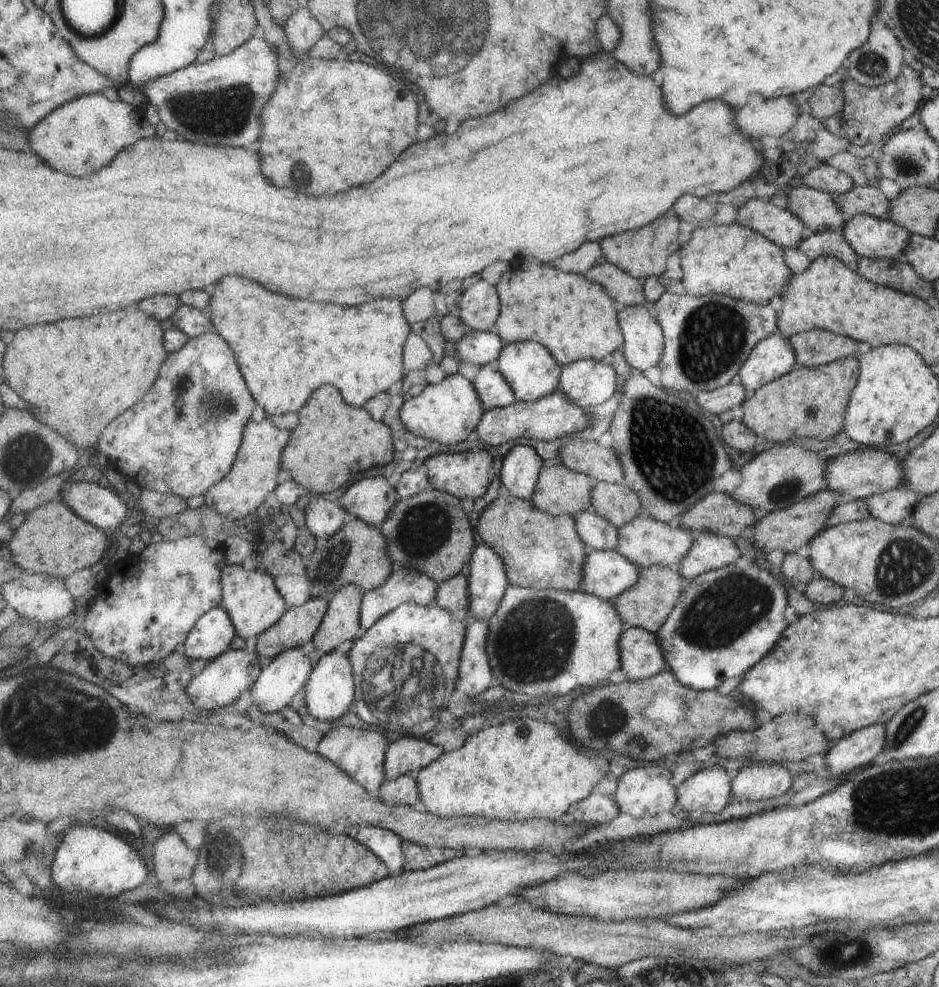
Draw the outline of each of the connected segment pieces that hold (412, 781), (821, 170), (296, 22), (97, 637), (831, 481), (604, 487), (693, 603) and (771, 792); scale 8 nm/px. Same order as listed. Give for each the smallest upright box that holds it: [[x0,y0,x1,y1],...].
[[376,774,426,812],[801,162,853,195],[284,5,326,62],[82,535,226,666],[822,448,902,502],[592,481,642,529],[620,564,787,691],[730,763,793,800]]

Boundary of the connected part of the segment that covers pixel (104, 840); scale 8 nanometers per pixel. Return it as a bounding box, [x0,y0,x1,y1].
[51,826,149,901]

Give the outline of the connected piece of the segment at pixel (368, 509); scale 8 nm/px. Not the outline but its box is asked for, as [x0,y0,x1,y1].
[341,476,399,528]

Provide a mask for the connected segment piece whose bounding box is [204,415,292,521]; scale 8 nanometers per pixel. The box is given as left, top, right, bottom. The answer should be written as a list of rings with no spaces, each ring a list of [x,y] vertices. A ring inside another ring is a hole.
[[[262,415],[259,420],[247,423],[244,434],[245,440],[239,447],[231,472],[204,494],[207,505],[232,521],[248,520],[250,514],[256,512],[265,498],[279,486],[277,474],[282,469],[282,452],[290,441],[292,431],[279,428],[272,418]]]

